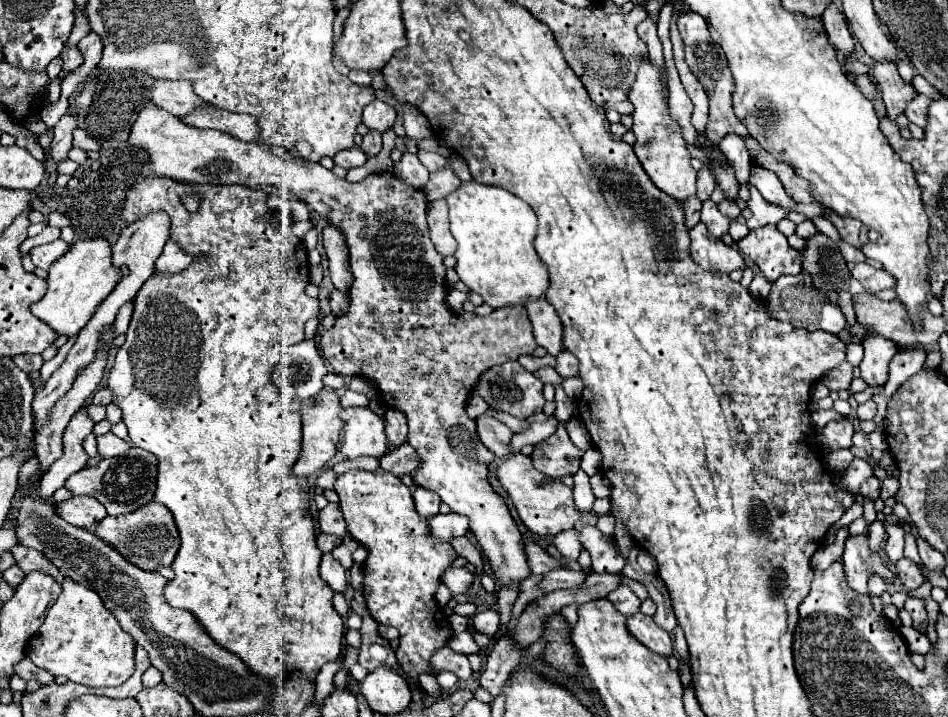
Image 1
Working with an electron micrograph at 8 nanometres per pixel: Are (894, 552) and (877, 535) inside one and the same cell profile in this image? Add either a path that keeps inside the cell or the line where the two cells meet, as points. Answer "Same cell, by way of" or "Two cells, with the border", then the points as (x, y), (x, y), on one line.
Two cells, with the border (882, 551), (883, 547), (885, 547), (885, 541), (887, 540), (885, 524)

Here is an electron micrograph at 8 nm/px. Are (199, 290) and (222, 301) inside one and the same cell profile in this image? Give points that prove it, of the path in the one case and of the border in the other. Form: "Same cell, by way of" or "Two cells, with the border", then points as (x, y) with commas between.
Same cell, by way of (212, 298)

